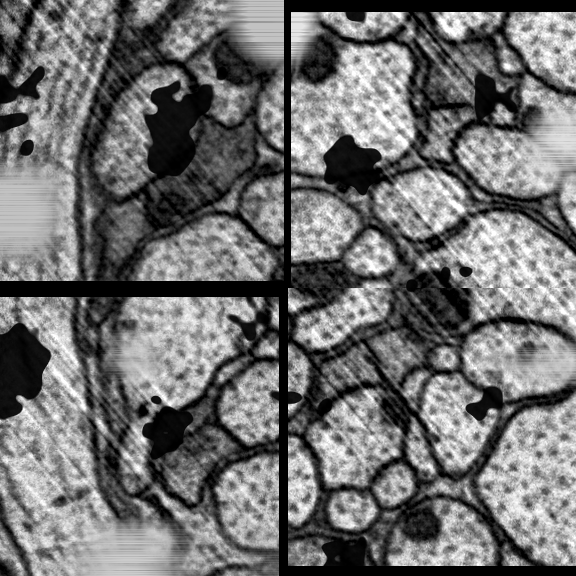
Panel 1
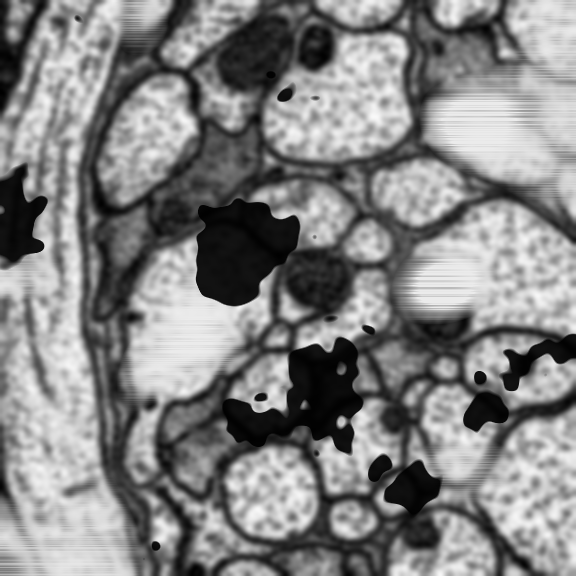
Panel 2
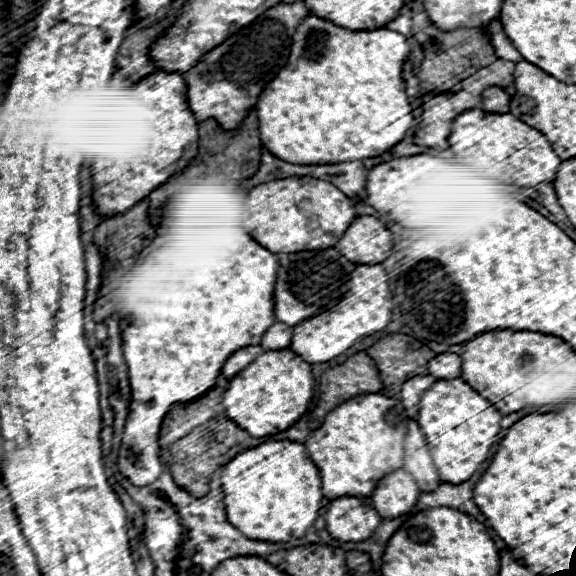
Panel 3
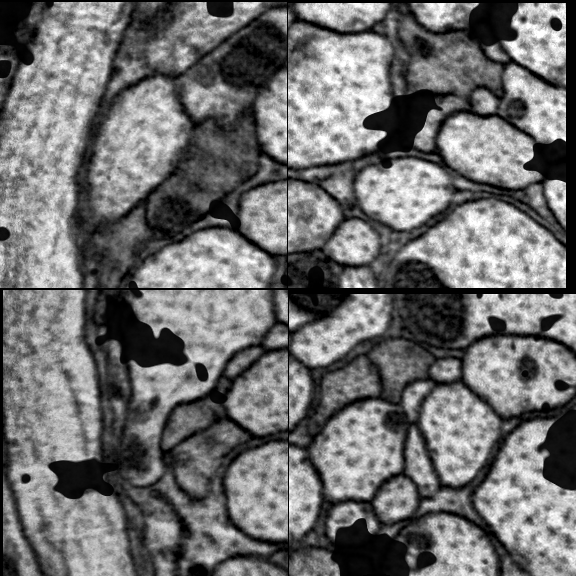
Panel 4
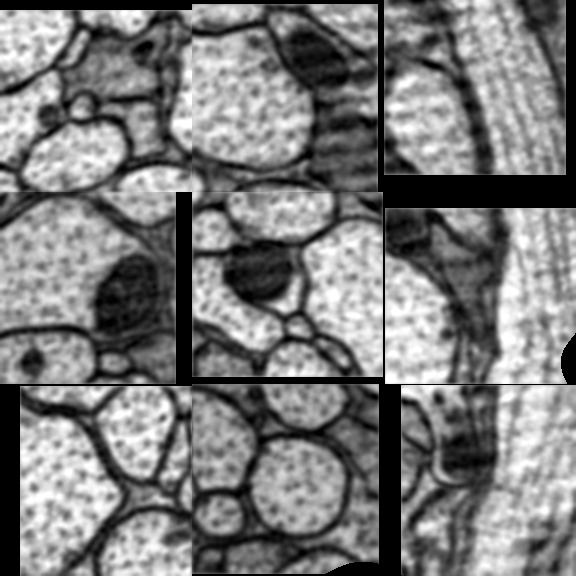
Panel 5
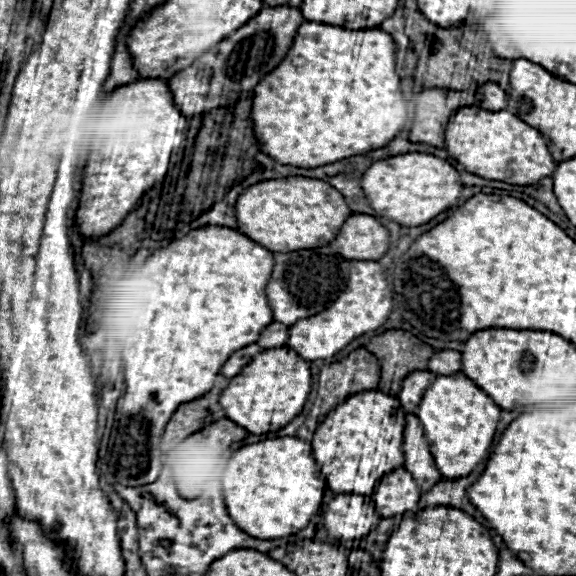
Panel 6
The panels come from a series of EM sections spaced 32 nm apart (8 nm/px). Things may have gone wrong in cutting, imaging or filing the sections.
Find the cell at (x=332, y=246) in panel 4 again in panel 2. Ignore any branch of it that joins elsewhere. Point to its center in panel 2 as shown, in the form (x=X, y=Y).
(x=369, y=243)

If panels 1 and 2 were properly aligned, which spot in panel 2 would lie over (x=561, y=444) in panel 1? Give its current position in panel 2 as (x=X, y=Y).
(x=562, y=454)

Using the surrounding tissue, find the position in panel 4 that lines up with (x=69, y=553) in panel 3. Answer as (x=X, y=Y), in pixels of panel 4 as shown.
(x=71, y=554)

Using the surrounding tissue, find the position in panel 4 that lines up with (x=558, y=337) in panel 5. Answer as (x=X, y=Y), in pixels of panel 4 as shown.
(x=19, y=322)

